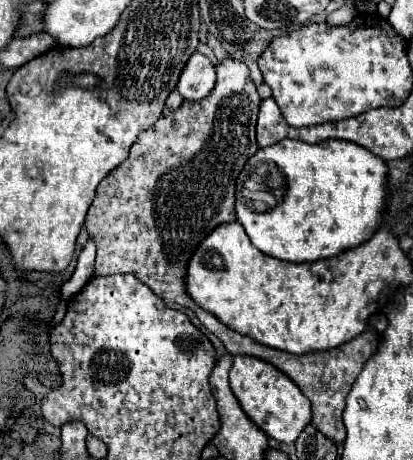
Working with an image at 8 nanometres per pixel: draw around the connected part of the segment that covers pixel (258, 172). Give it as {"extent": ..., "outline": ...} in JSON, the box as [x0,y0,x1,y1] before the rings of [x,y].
{"extent":[235,138,389,264],"outline":[[[285,138],[279,144],[259,148],[257,154],[247,160],[237,178],[235,212],[237,220],[251,238],[251,244],[263,254],[293,264],[315,262],[339,256],[343,250],[355,248],[373,236],[389,206],[387,180],[387,164],[357,144],[347,140],[323,140],[319,144],[307,144]]]}

